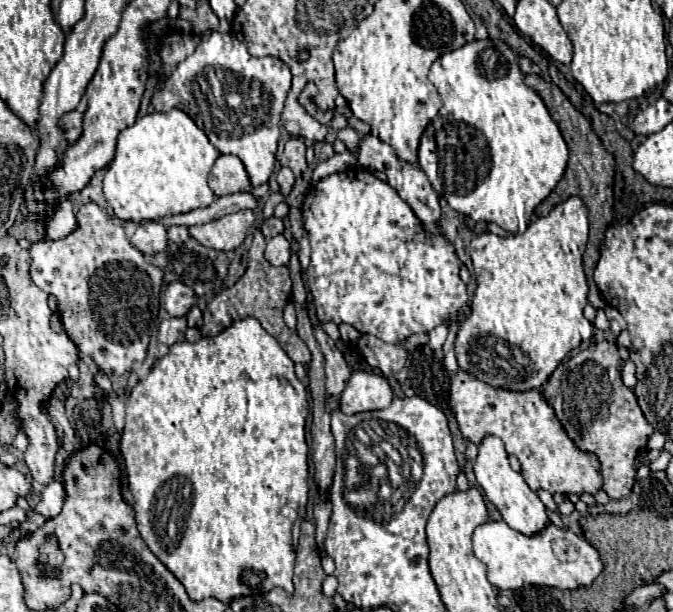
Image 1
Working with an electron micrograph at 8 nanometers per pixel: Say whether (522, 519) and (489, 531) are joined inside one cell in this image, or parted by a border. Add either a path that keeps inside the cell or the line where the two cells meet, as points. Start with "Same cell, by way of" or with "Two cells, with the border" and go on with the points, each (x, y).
Two cells, with the border (503, 519), (510, 528), (514, 528), (514, 530), (518, 530), (518, 532), (526, 536), (541, 532), (551, 521)

